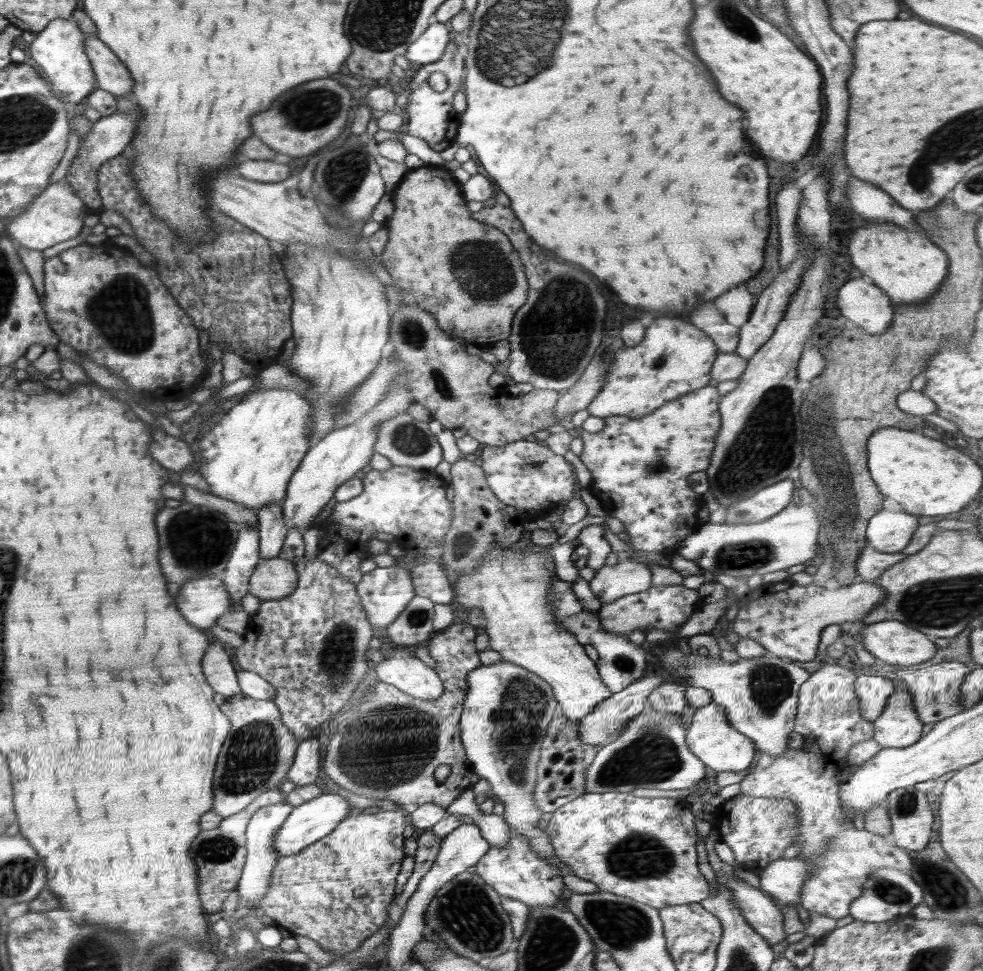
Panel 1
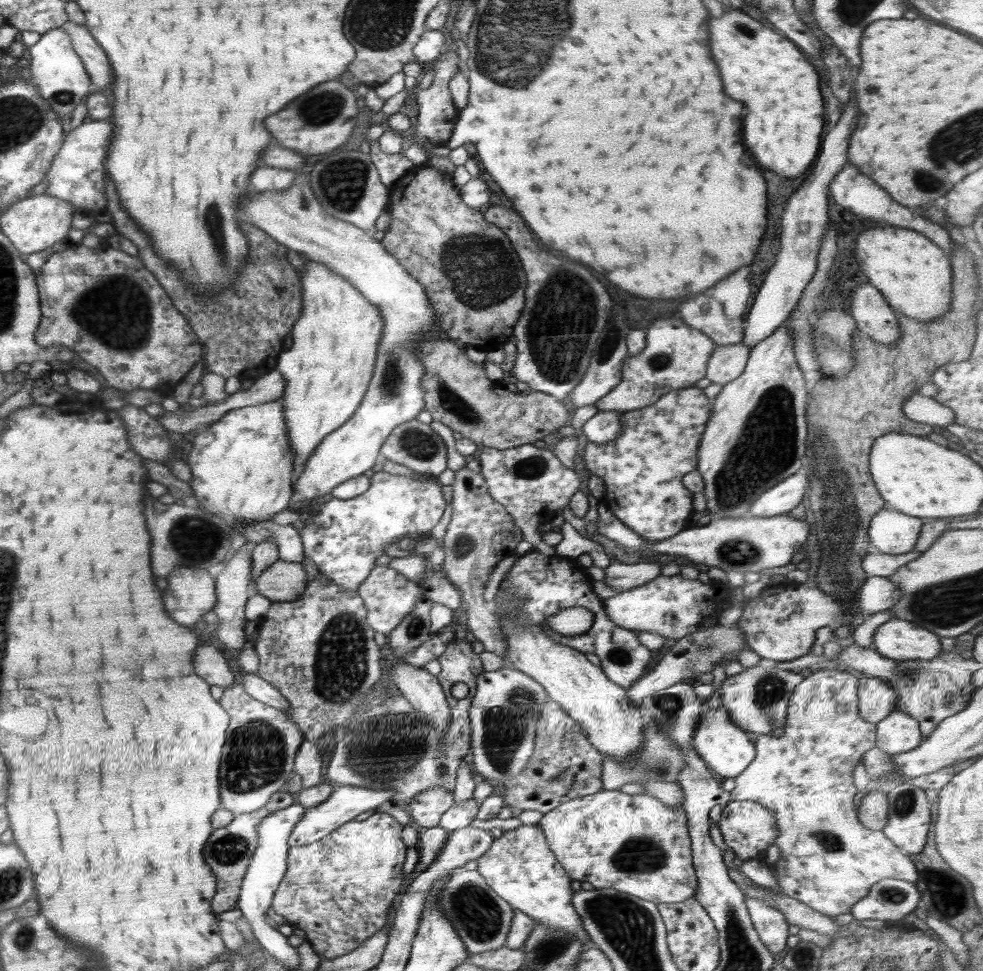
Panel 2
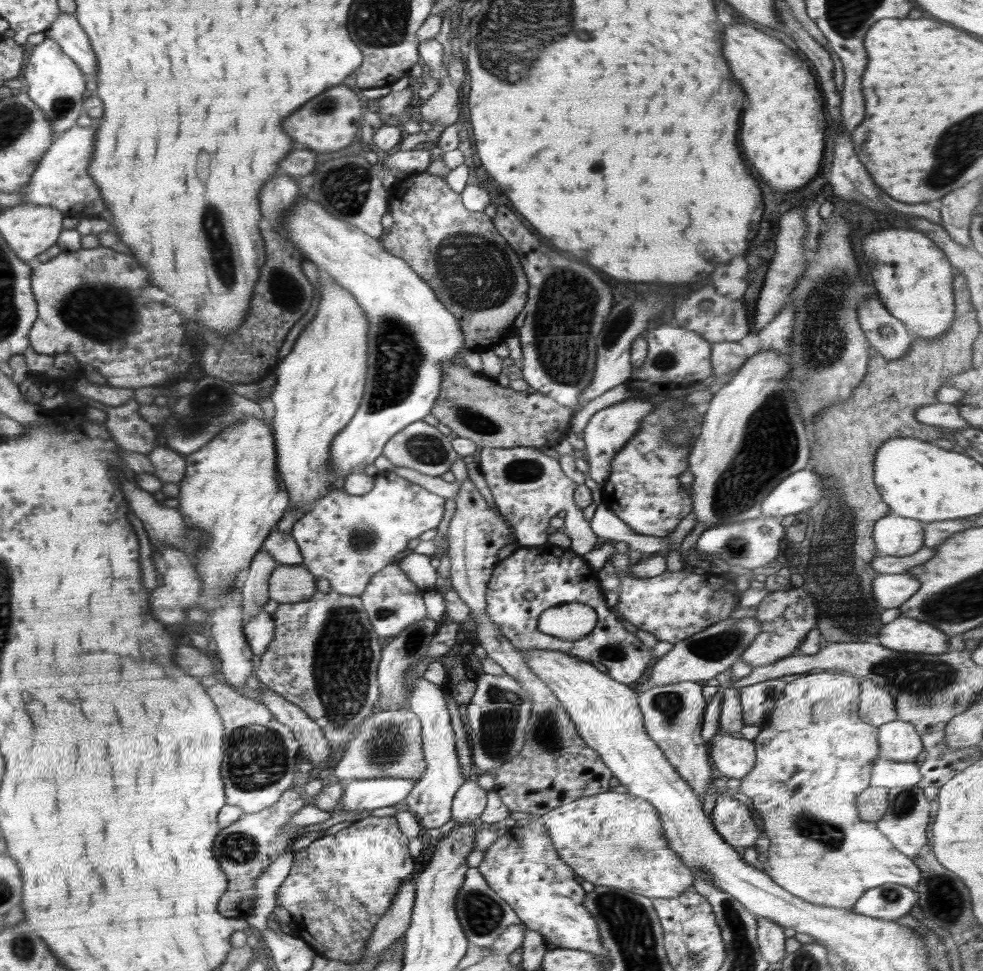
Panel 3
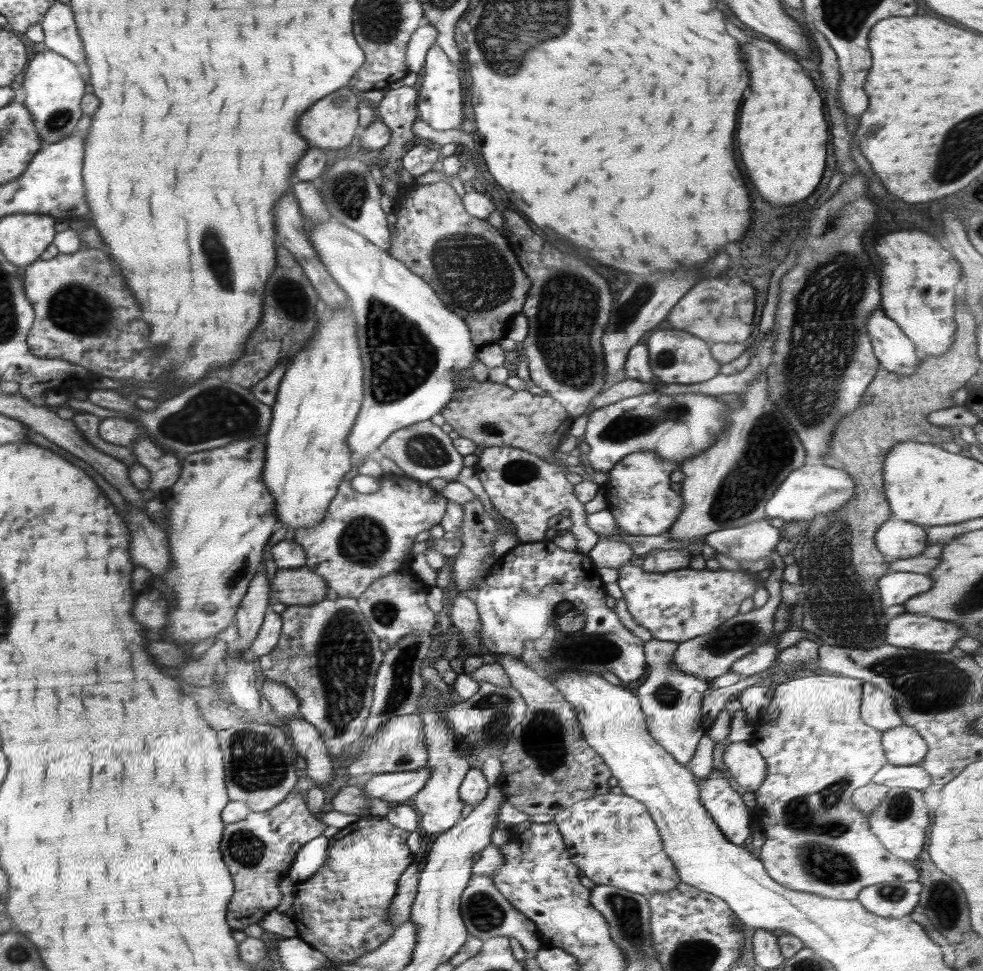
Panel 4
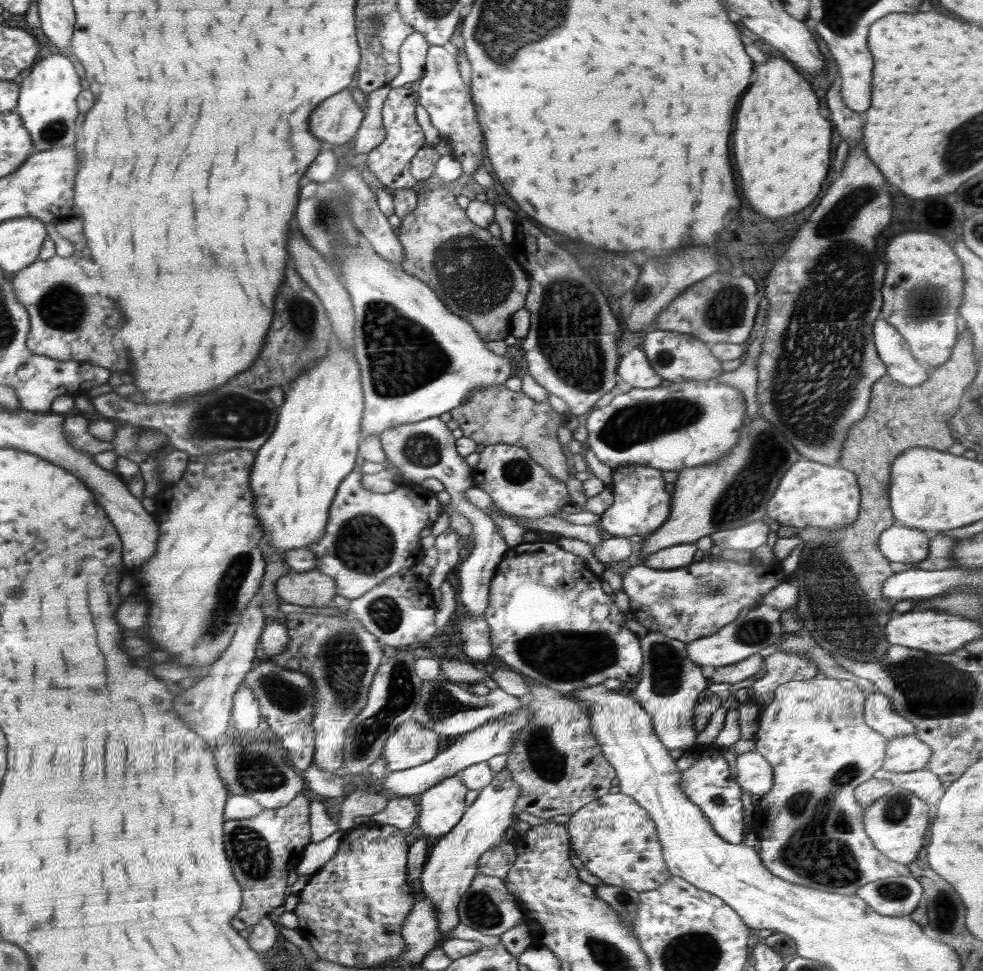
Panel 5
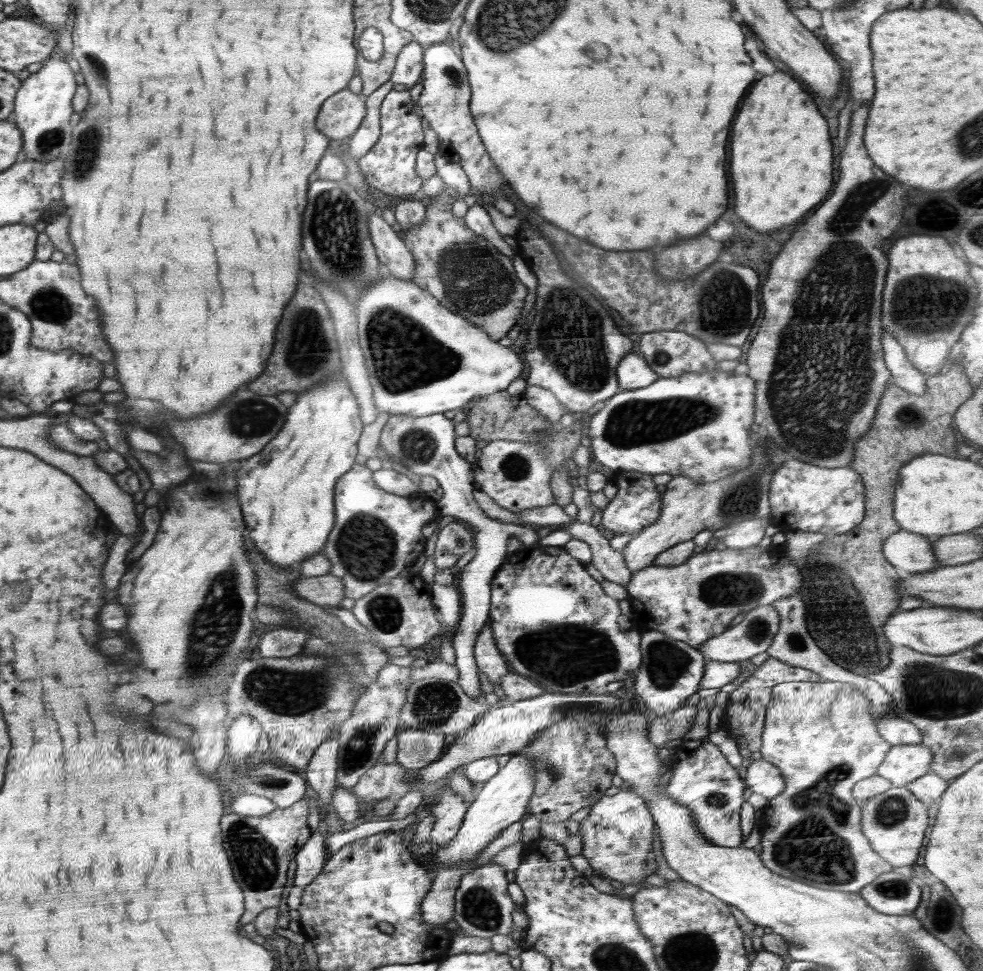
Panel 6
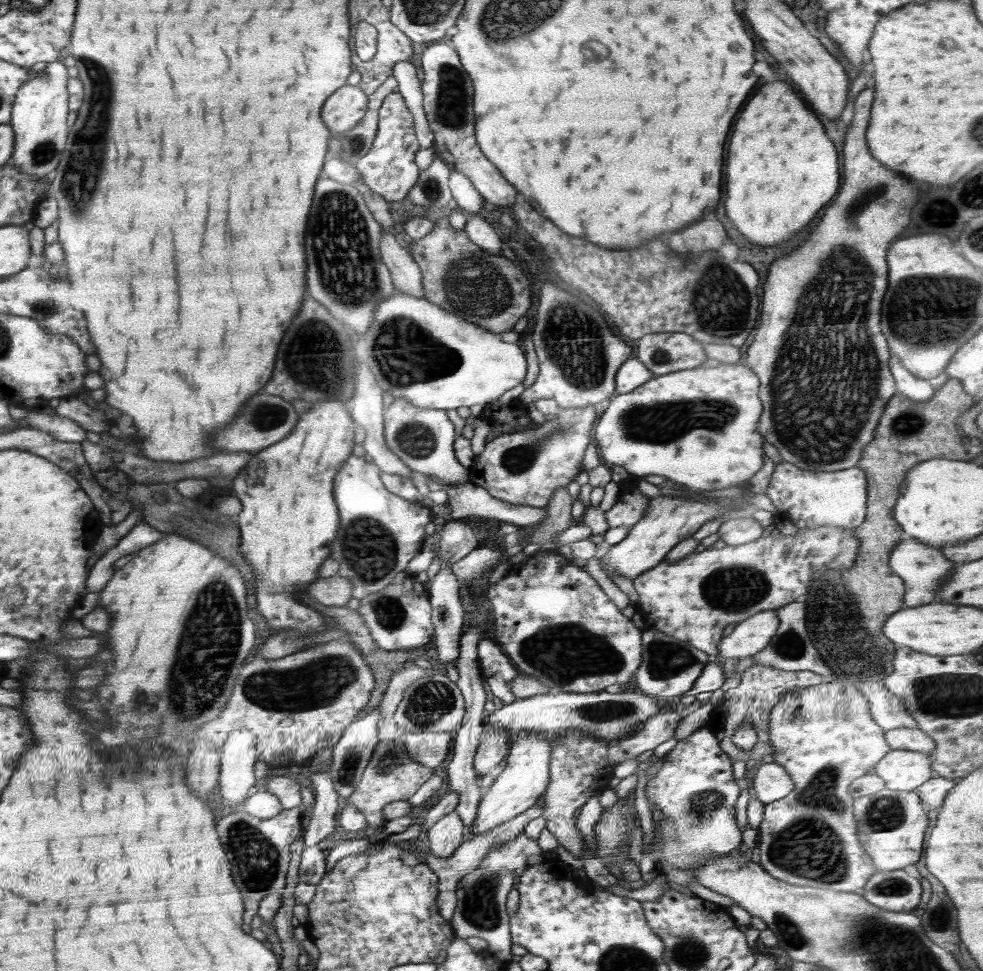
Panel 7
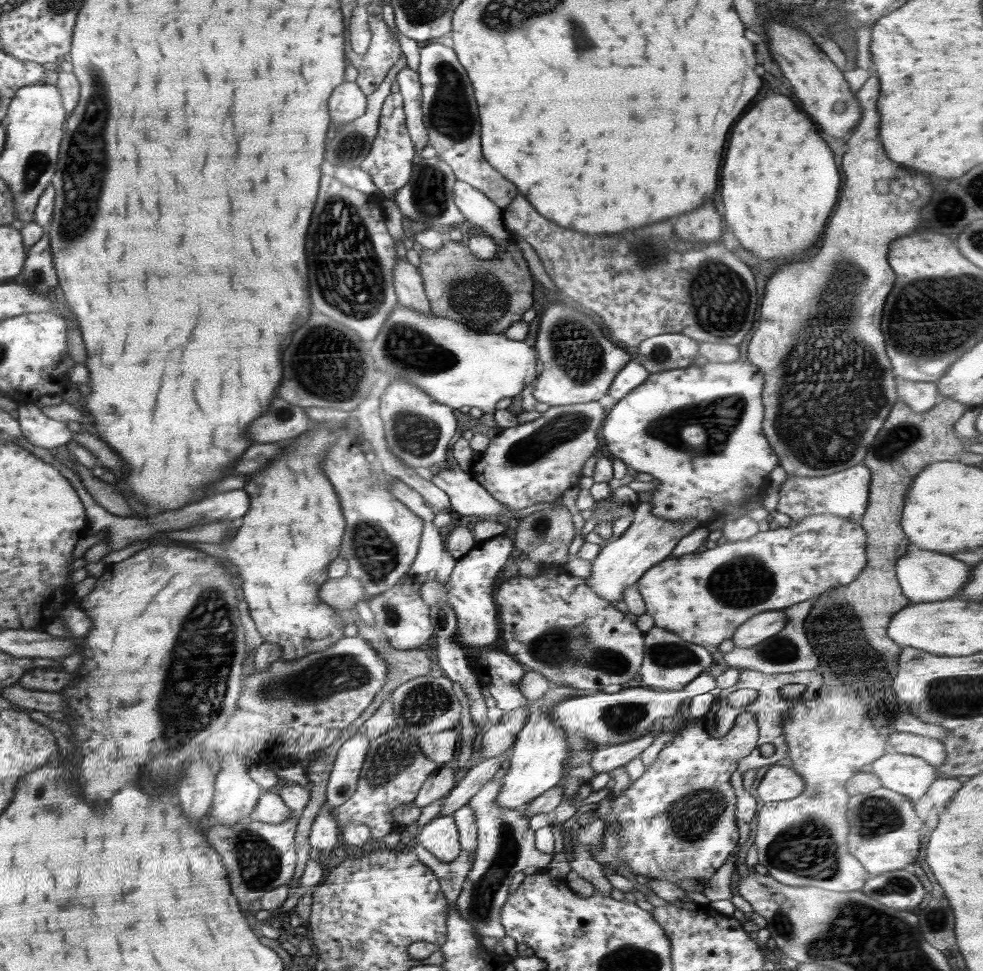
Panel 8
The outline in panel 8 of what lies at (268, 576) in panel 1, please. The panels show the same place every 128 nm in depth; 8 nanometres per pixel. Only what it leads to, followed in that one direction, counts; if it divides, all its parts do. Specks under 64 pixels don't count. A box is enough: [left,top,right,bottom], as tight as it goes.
[318,576,368,611]

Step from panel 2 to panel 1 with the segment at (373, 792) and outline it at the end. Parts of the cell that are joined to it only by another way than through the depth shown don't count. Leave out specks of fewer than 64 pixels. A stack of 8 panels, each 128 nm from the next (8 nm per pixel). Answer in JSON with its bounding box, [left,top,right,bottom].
[274,792,353,858]

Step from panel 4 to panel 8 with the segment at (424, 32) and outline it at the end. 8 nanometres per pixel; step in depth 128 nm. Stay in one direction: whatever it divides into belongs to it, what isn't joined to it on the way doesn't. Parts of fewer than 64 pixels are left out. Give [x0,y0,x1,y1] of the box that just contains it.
[393,68,471,233]

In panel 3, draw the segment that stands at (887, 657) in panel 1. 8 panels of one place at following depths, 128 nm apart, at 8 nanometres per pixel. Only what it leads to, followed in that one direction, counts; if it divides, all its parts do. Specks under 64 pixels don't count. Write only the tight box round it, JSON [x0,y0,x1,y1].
[877,616,952,654]

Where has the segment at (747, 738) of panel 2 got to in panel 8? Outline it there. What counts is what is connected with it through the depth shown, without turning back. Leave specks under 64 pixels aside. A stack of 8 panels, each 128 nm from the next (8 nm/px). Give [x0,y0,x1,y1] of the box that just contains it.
[757,765,804,803]

